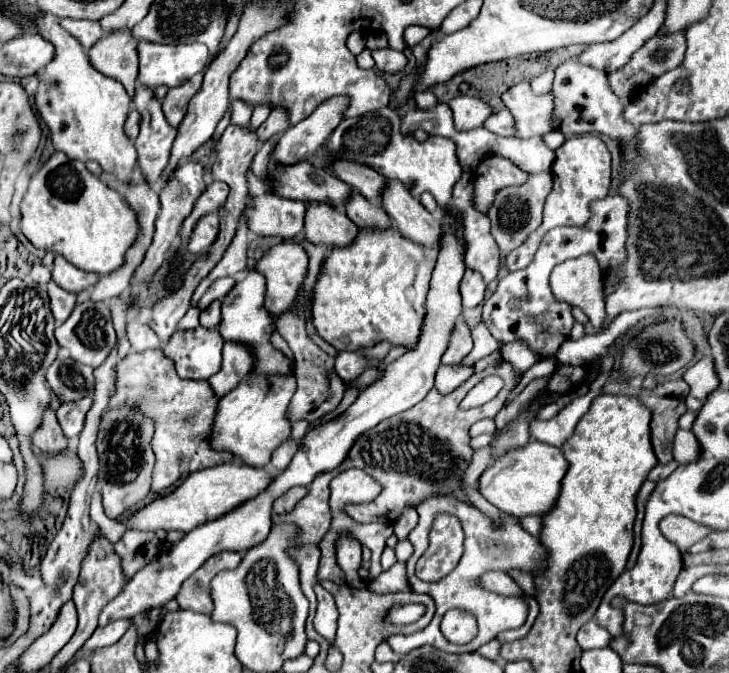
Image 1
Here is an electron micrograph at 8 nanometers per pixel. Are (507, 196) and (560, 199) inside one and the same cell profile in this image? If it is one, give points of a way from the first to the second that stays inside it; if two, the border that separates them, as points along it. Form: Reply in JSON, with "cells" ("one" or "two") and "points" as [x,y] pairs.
{"cells":"two","points":[[504,259],[516,247],[525,243],[526,239],[542,224],[546,199],[551,195],[553,189],[551,170]]}

